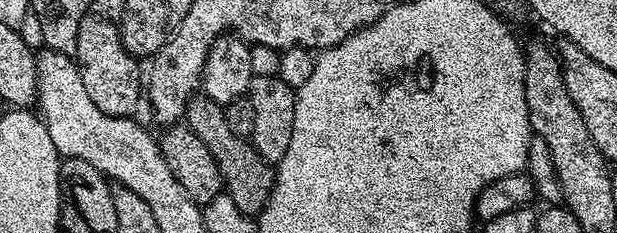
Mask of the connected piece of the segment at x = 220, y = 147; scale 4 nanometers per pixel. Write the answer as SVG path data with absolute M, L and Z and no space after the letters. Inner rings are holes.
M195 95L187 101L184 123L198 136L200 143L212 151L212 159L216 159L216 167L220 167L224 191L232 203L236 203L236 207L245 213L261 213L270 198L270 188L274 186L275 166L263 159L247 138L232 131L228 127L223 106L204 95Z

